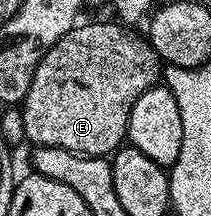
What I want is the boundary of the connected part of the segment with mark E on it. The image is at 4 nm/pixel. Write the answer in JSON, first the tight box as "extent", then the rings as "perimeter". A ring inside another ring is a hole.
{"extent":[21,21,161,158],"perimeter":[[[110,21],[87,22],[84,26],[76,24],[71,27],[68,34],[61,36],[61,40],[57,40],[57,44],[50,46],[43,54],[43,59],[37,64],[37,68],[33,72],[33,80],[29,84],[29,92],[23,97],[21,103],[21,109],[23,109],[23,134],[31,141],[30,145],[32,147],[56,146],[57,148],[65,148],[74,154],[85,154],[88,158],[102,158],[114,155],[115,151],[124,145],[133,104],[137,104],[137,96],[141,96],[141,92],[153,88],[160,81],[161,59],[159,53],[151,47],[151,43],[146,37],[140,36],[138,38],[135,32],[124,28],[118,21]]]}

